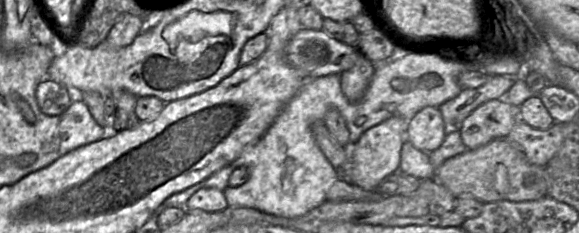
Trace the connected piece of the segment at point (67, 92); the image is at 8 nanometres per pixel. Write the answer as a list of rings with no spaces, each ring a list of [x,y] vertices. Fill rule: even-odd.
[[[43,79],[35,92],[37,103],[41,111],[49,116],[63,113],[75,97],[72,89],[50,79]]]

